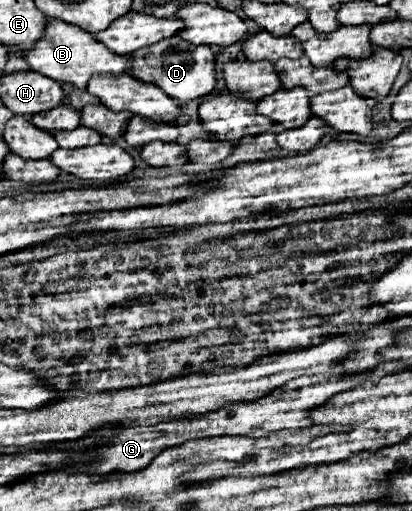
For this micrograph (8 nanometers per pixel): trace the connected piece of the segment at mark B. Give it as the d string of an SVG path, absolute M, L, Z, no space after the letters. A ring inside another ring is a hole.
M47 20L43 36L33 44L33 48L25 50L25 60L33 72L39 72L43 76L49 76L57 82L71 82L77 88L85 88L87 80L93 74L121 74L127 70L131 56L117 56L109 52L101 42L91 38L89 32L65 24L63 20Z

